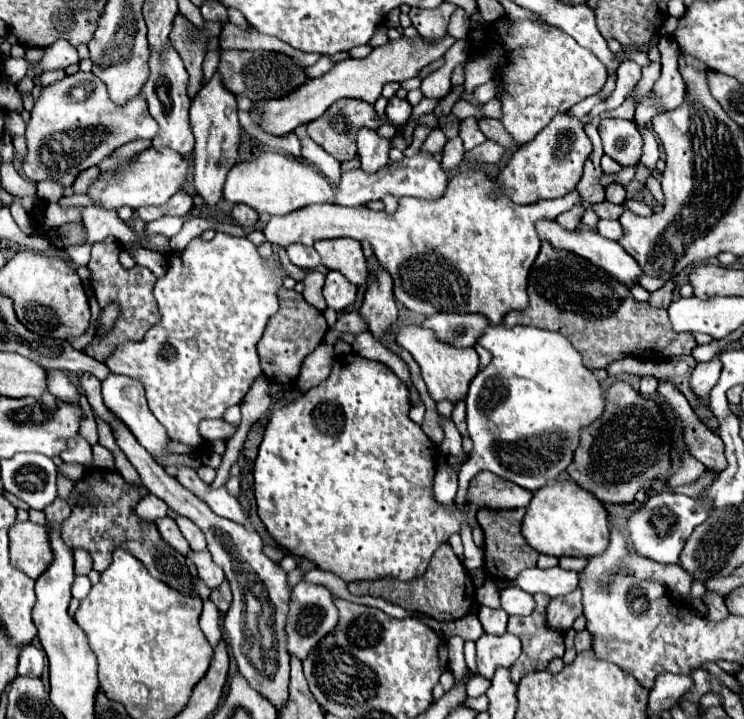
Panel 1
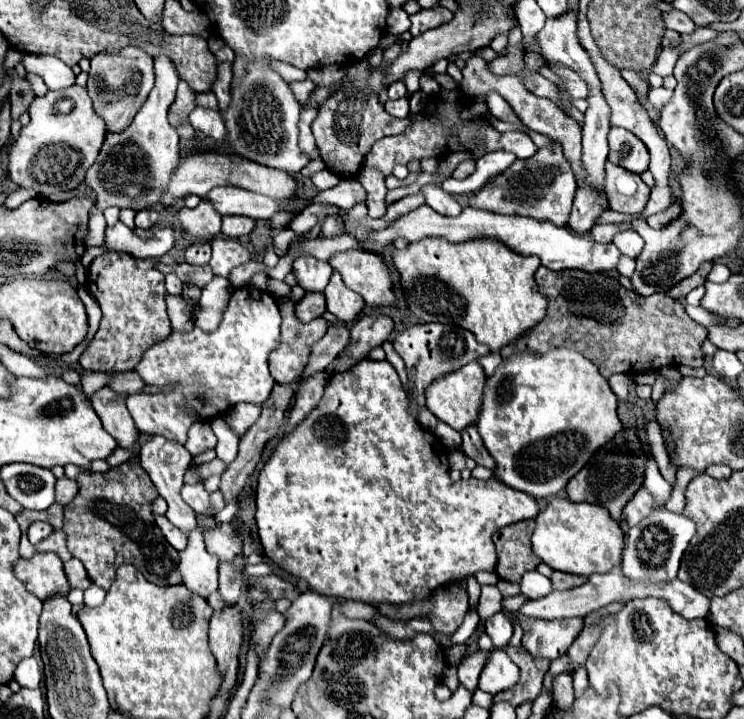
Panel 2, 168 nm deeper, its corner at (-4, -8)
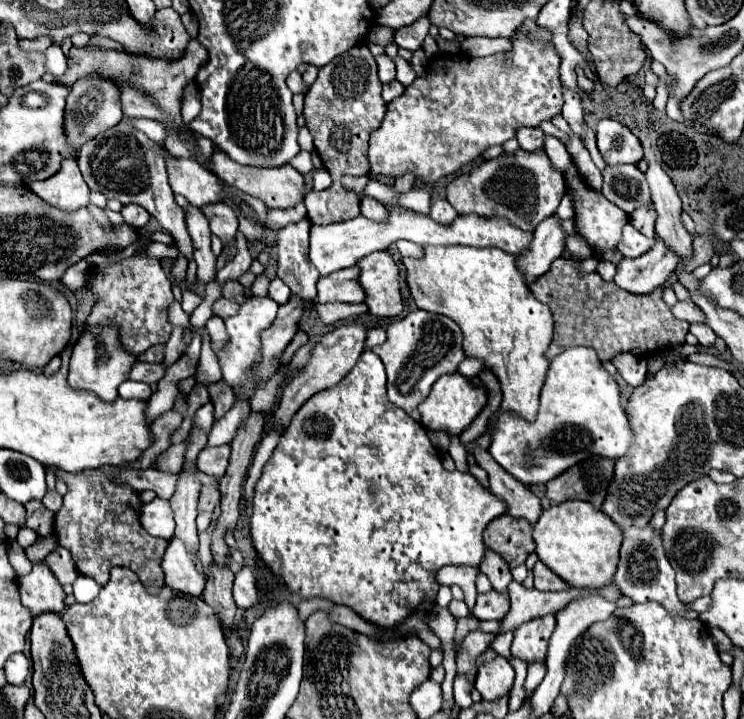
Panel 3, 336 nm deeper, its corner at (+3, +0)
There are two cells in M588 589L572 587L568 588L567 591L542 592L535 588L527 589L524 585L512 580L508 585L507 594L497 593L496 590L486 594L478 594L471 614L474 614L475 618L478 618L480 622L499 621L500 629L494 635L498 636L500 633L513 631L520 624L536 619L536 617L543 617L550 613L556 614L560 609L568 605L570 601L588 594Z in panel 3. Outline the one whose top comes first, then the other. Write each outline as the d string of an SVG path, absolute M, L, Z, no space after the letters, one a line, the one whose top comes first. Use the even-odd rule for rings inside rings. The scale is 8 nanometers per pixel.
M512 580L507 592L511 607L500 622L500 629L494 636L513 631L520 624L536 617L543 617L550 613L556 614L570 601L588 594L588 589L572 587L567 591L542 592L535 588L527 589L524 585Z
M492 590L486 594L478 594L471 614L474 614L480 622L502 622L510 607L511 604L507 594L497 593L496 590Z

